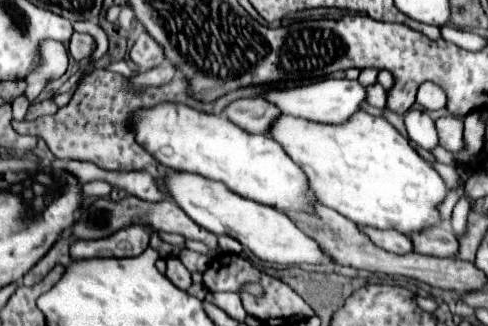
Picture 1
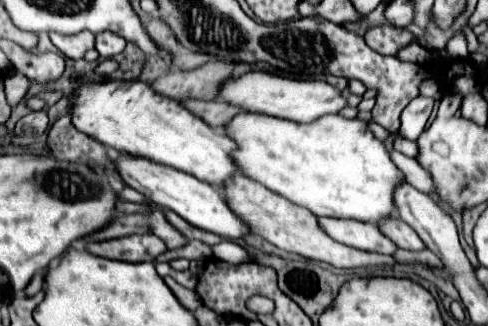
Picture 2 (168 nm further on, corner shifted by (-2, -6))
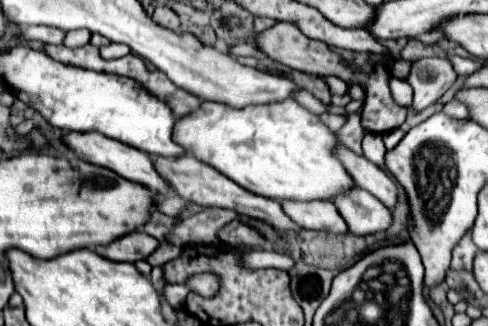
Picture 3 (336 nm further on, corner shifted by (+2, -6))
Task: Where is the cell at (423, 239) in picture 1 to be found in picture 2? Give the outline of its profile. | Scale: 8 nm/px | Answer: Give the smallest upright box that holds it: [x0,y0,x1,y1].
[377,216,425,250]

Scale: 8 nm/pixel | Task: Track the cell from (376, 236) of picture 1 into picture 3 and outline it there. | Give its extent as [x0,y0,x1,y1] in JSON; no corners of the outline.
[283,200,349,234]

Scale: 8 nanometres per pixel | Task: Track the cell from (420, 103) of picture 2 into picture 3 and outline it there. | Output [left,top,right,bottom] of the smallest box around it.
[407,58,457,112]

